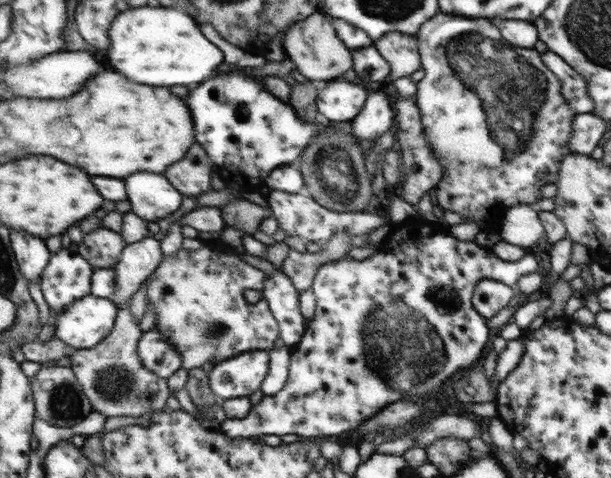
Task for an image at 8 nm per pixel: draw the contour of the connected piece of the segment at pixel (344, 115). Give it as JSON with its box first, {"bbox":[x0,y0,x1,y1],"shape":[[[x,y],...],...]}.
{"bbox":[316,80,365,123],"shape":[[[345,80],[326,82],[316,94],[316,110],[333,123],[352,120],[364,106],[365,90]]]}

